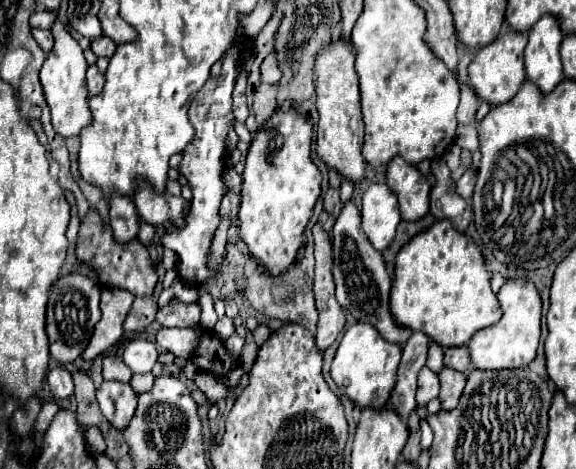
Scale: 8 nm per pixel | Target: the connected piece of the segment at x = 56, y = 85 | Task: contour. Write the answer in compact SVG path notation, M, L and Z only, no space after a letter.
M57 16L57 20L51 24L51 36L55 40L53 50L47 54L47 60L41 68L41 84L45 92L45 100L51 112L51 122L53 128L59 136L69 138L79 134L91 120L91 112L87 108L87 86L85 86L85 72L87 72L87 62L83 56L83 50L79 42L69 34L65 28L65 22Z

